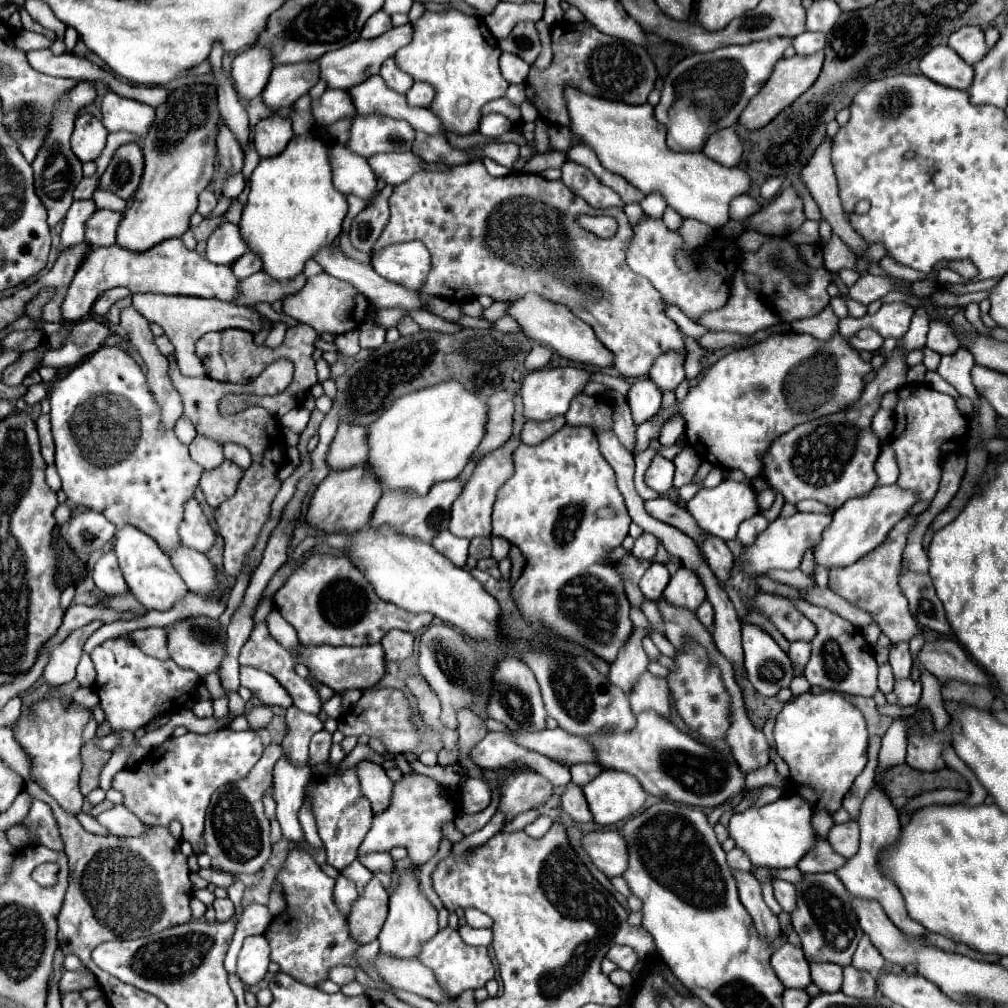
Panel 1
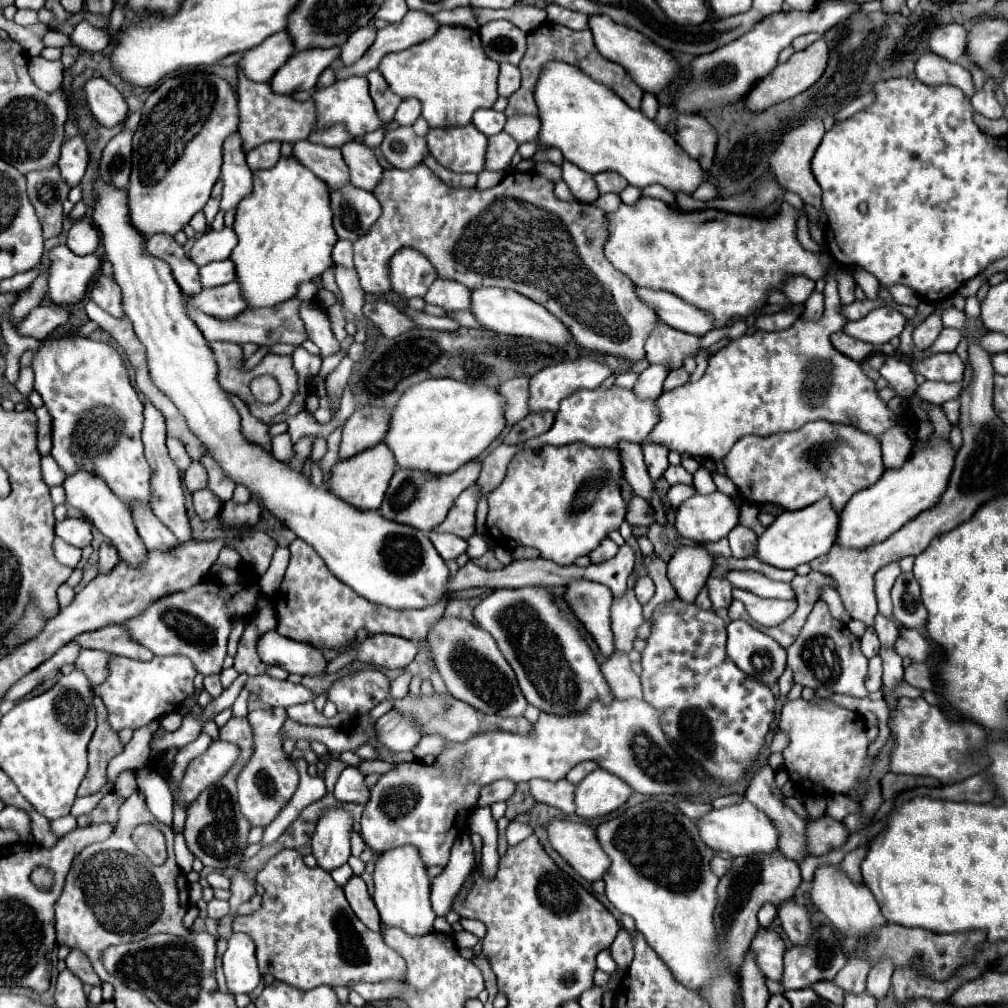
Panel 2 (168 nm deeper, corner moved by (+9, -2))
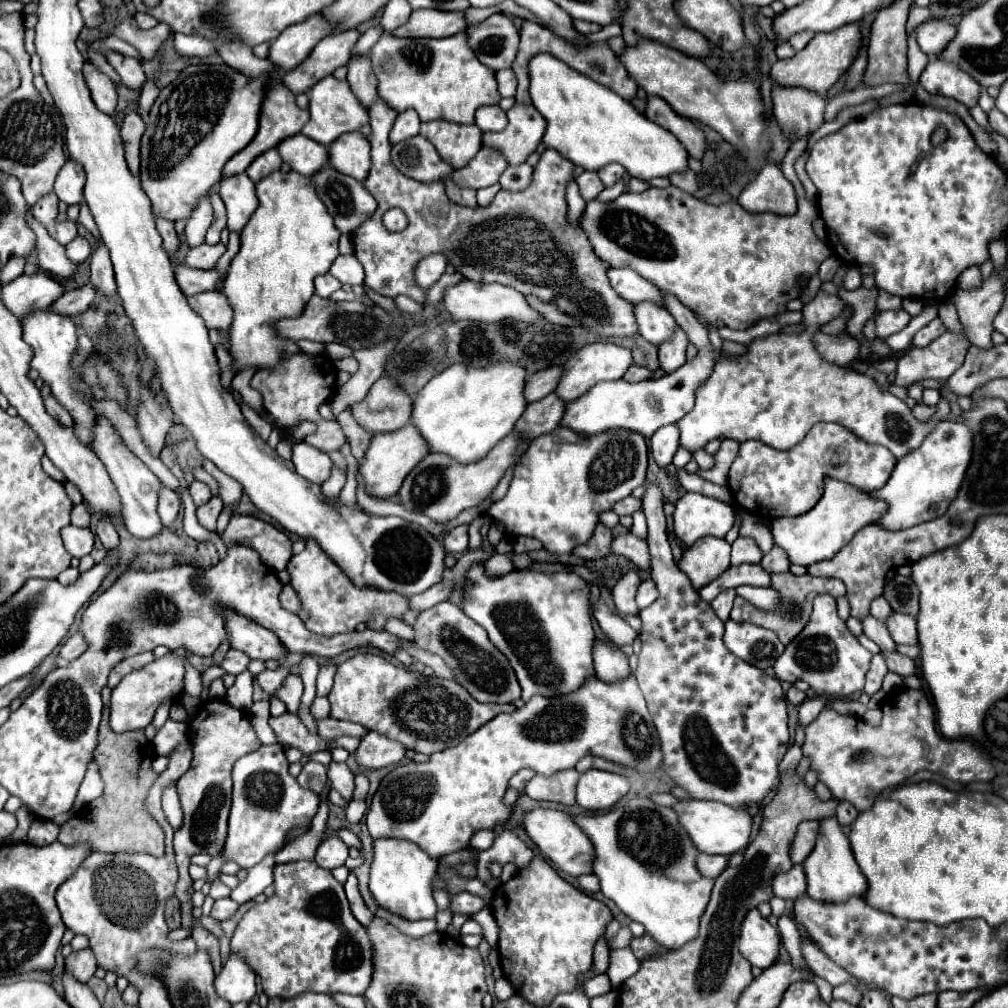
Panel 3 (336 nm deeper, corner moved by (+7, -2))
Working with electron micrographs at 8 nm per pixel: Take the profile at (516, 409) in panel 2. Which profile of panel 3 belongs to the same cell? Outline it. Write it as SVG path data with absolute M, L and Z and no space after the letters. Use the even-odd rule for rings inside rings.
M553 366L553 368L545 368L545 370L539 370L531 376L527 376L527 382L525 382L525 400L527 402L535 402L535 400L541 400L543 396L551 394L557 386L557 380L561 376L561 366Z

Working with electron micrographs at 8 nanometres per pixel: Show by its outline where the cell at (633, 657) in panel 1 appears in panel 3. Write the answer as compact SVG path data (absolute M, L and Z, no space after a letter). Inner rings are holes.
M631 570L631 572L623 574L619 578L619 582L615 584L615 588L611 590L615 608L621 616L637 616L639 614L639 608L635 602L635 594L637 594L639 584L641 584L641 580L637 576L637 570Z

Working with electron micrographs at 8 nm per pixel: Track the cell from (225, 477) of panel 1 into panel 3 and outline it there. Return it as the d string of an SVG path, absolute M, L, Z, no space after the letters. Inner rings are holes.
M213 496L207 504L203 504L203 506L197 508L197 520L199 520L199 524L213 532L213 530L215 530L217 516L219 516L221 510L223 510L223 502L221 502L221 498L219 498L219 496Z

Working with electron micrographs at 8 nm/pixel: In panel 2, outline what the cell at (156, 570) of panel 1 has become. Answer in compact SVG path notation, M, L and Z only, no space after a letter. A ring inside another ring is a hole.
M77 470L75 474L71 474L65 484L63 484L65 492L67 492L67 506L73 506L77 510L81 510L81 514L105 536L111 540L111 544L115 544L119 558L127 560L129 564L139 564L145 556L147 556L147 548L143 548L143 542L139 538L139 534L135 532L133 526L133 518L131 512L127 508L125 502L121 502L111 488L107 486L107 482L97 476L95 472L87 472L87 470Z

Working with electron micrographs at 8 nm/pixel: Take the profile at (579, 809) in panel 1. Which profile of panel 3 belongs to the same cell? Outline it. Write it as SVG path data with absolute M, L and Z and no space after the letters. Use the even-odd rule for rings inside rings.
M563 770L553 776L533 776L529 784L525 786L525 794L533 800L551 800L565 806L575 804L575 786L577 786L579 774L573 770Z

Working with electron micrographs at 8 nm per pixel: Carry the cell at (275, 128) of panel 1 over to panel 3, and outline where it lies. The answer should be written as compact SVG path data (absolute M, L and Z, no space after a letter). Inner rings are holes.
M273 148L273 150L267 150L267 152L263 152L261 156L257 156L257 158L253 160L253 164L249 164L249 168L247 168L245 172L247 172L247 176L249 176L253 182L259 182L263 176L267 176L267 174L279 170L279 168L281 168L281 156L279 156L279 152Z

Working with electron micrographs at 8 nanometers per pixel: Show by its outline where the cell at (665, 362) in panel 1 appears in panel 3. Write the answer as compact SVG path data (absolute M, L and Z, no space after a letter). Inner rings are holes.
M651 302L637 304L635 316L637 316L637 324L639 324L639 334L653 346L661 346L679 328L667 310L659 308Z

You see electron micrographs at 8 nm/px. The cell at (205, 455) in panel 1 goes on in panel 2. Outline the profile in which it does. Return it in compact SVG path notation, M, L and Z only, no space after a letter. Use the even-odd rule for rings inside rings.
M195 460L191 466L189 466L189 470L185 472L185 486L187 486L187 490L193 494L193 492L197 492L197 490L203 490L205 486L207 486L207 472L203 472L203 466Z

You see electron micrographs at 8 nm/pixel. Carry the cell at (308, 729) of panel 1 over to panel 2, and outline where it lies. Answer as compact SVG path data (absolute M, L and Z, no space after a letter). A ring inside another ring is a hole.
M283 708L253 710L249 712L247 718L253 728L255 748L253 748L253 756L237 776L239 808L251 826L267 828L277 818L277 814L287 806L287 802L293 798L299 784L299 774L295 764L285 754L283 744L279 744L279 728L283 726L283 720L287 720L286 710Z

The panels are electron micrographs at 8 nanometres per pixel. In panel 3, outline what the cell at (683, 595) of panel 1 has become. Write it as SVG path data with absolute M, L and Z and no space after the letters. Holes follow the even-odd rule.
M701 538L697 544L689 546L681 560L677 562L679 570L687 574L695 590L701 590L705 584L715 580L721 572L729 568L731 544L717 538Z

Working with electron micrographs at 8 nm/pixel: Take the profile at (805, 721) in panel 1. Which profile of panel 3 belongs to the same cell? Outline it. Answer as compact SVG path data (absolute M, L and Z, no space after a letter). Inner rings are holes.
M899 688L885 700L885 712L879 728L867 726L859 716L843 716L833 708L823 708L821 714L807 724L803 756L809 758L813 770L837 800L851 802L859 812L873 806L875 796L887 788L901 784L919 770L929 770L947 780L969 784L989 782L995 778L991 760L971 740L947 740L935 726L935 710L923 690Z

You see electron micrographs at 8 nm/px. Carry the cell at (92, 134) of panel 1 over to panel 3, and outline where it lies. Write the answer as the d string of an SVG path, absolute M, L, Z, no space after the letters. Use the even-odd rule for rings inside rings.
M69 158L57 174L55 194L69 206L77 204L83 200L83 184L85 184L85 170L79 164L75 164L73 158Z

